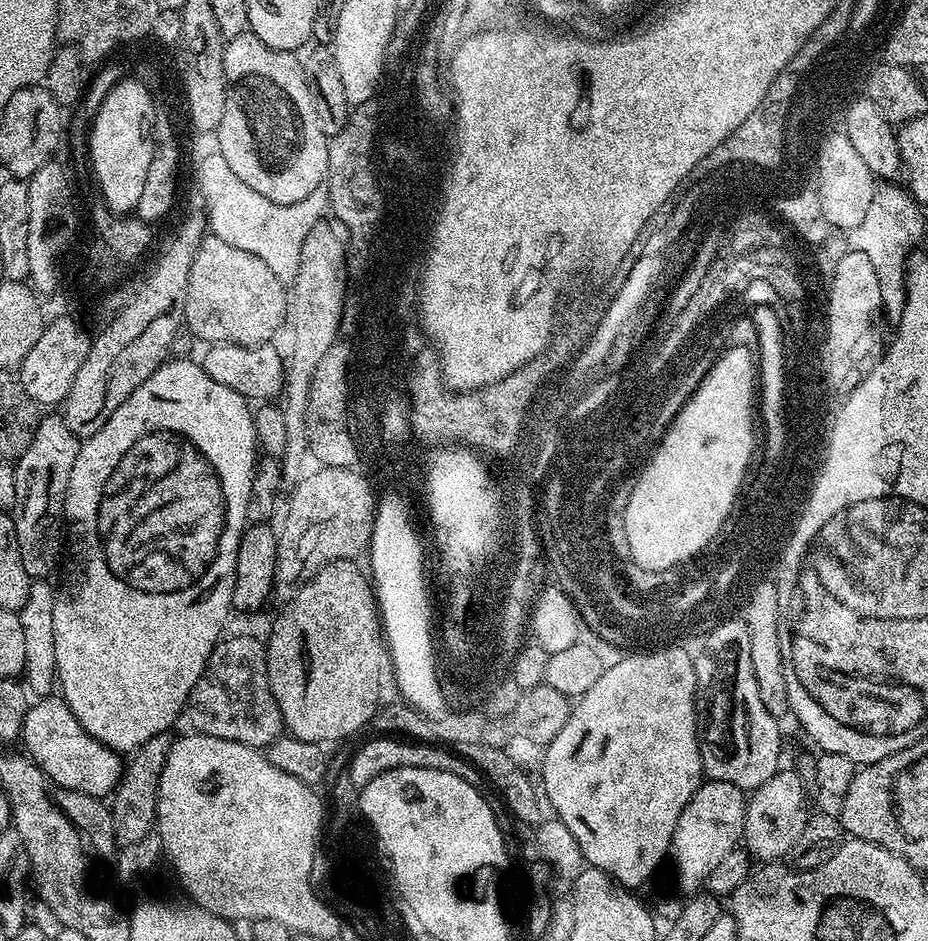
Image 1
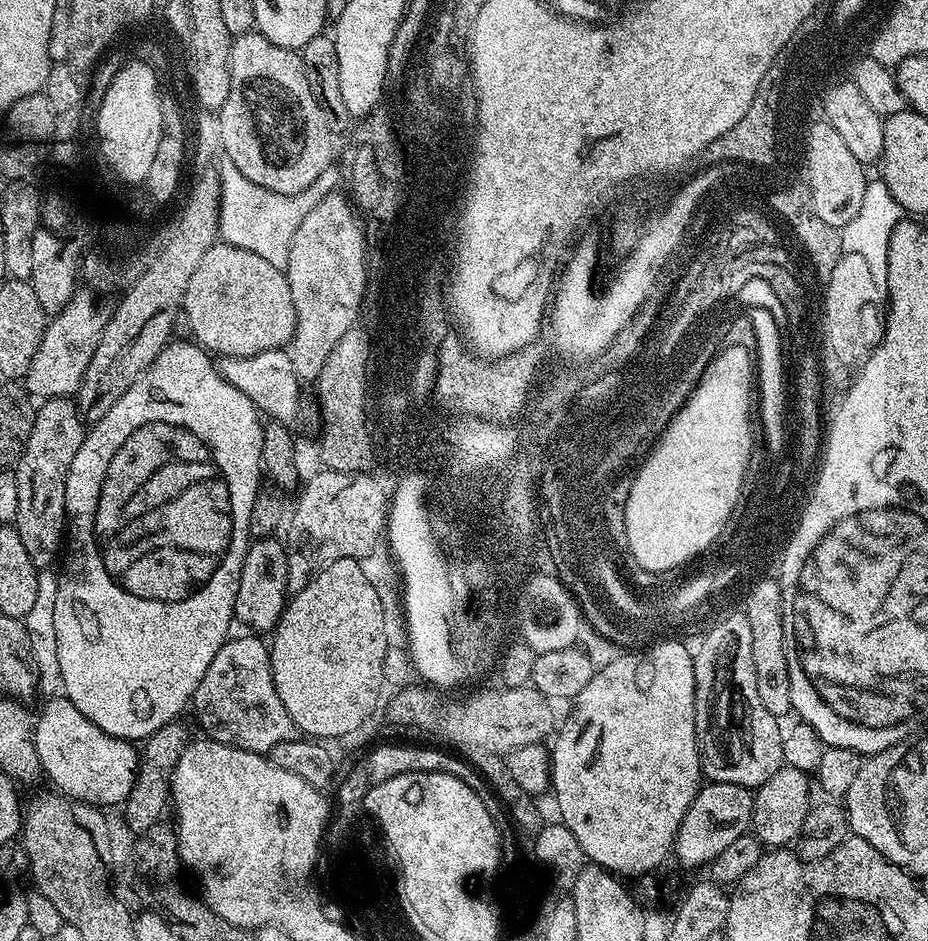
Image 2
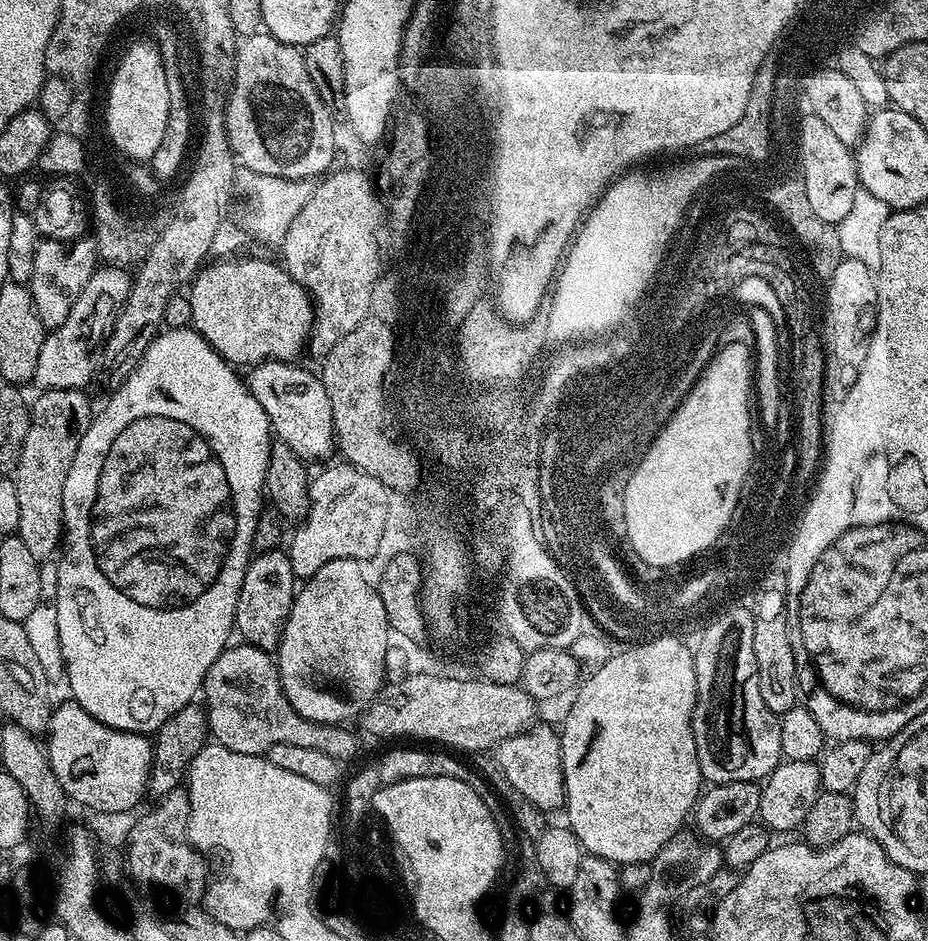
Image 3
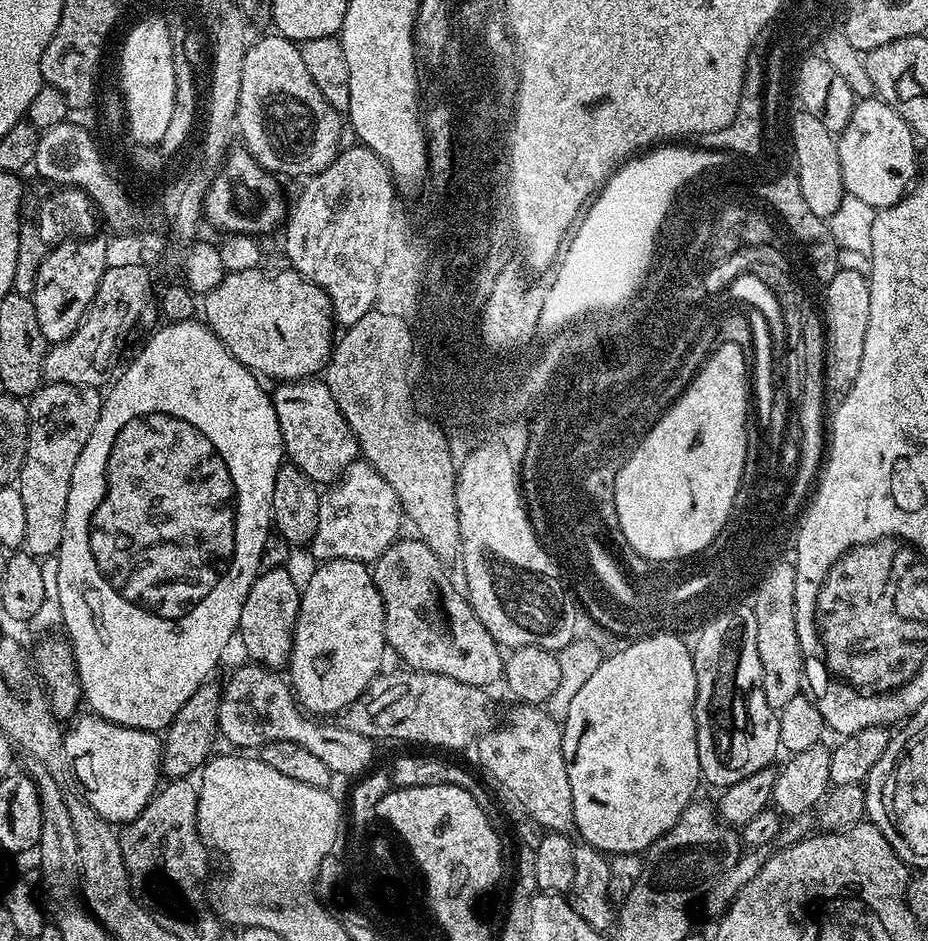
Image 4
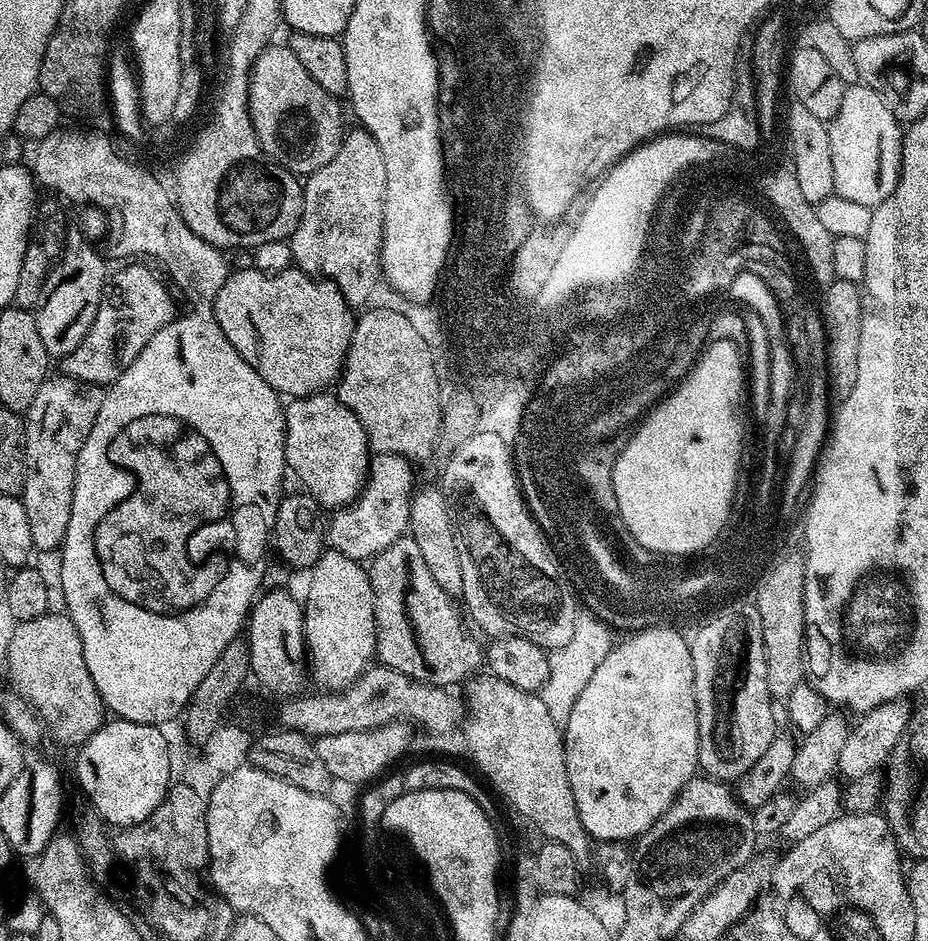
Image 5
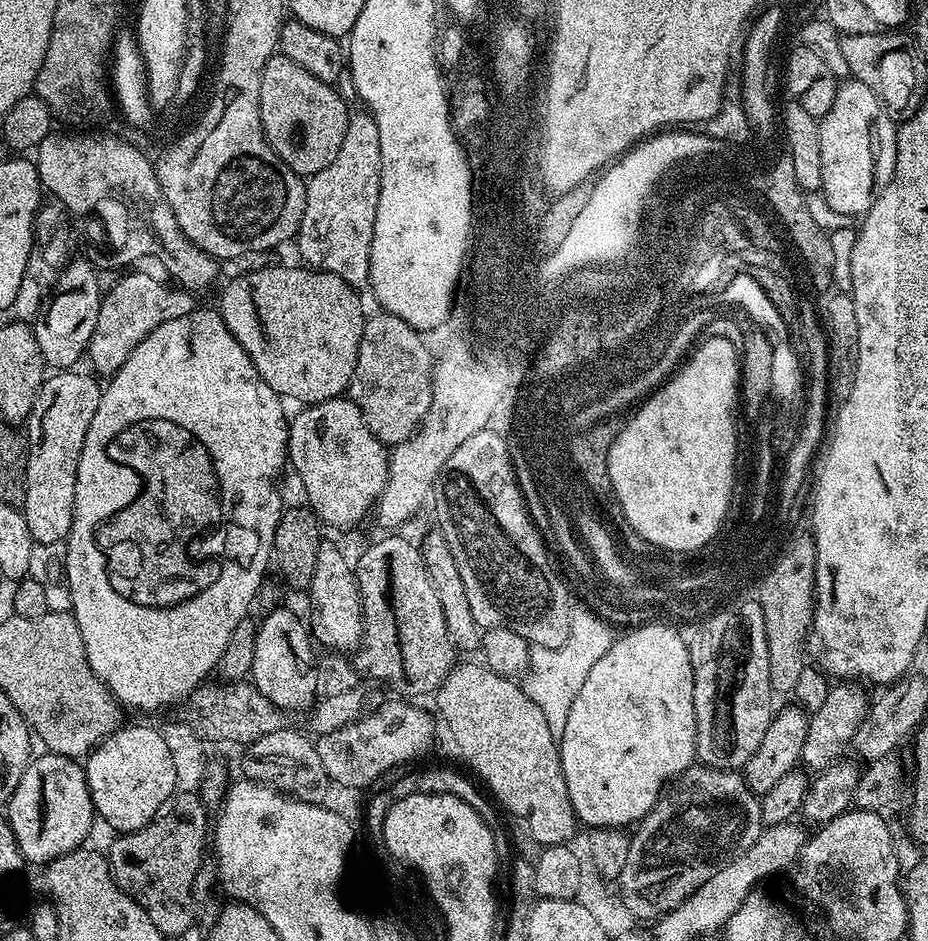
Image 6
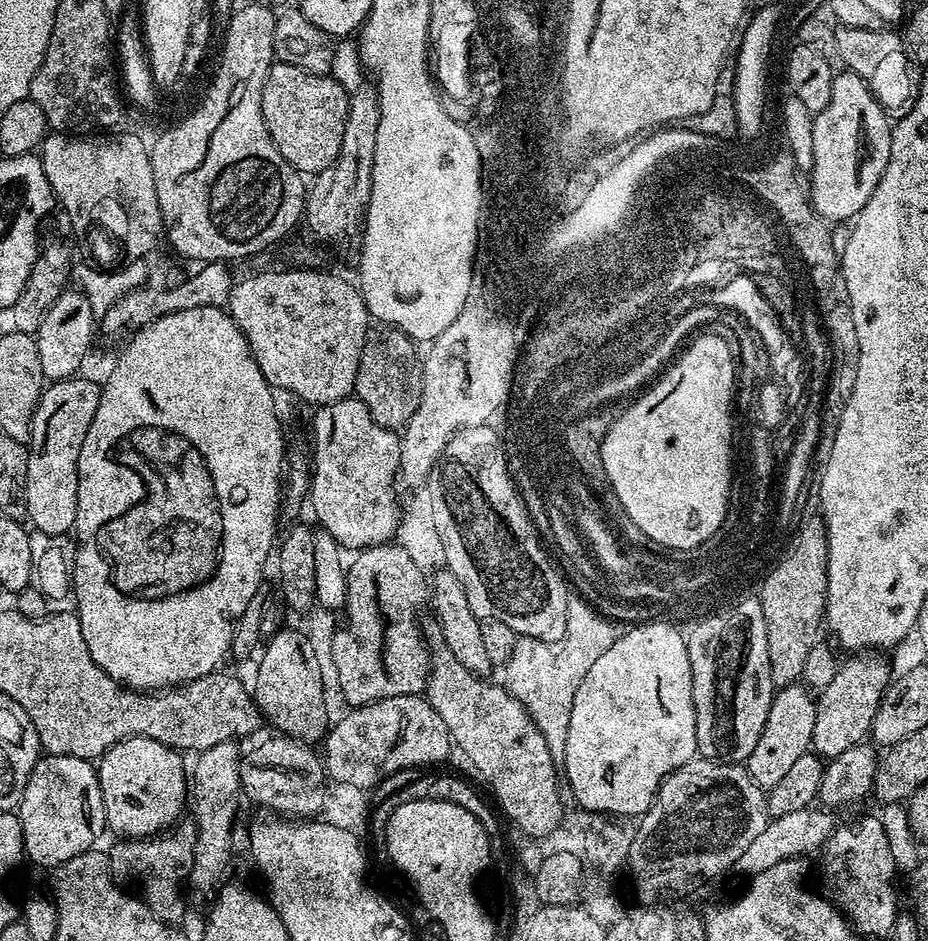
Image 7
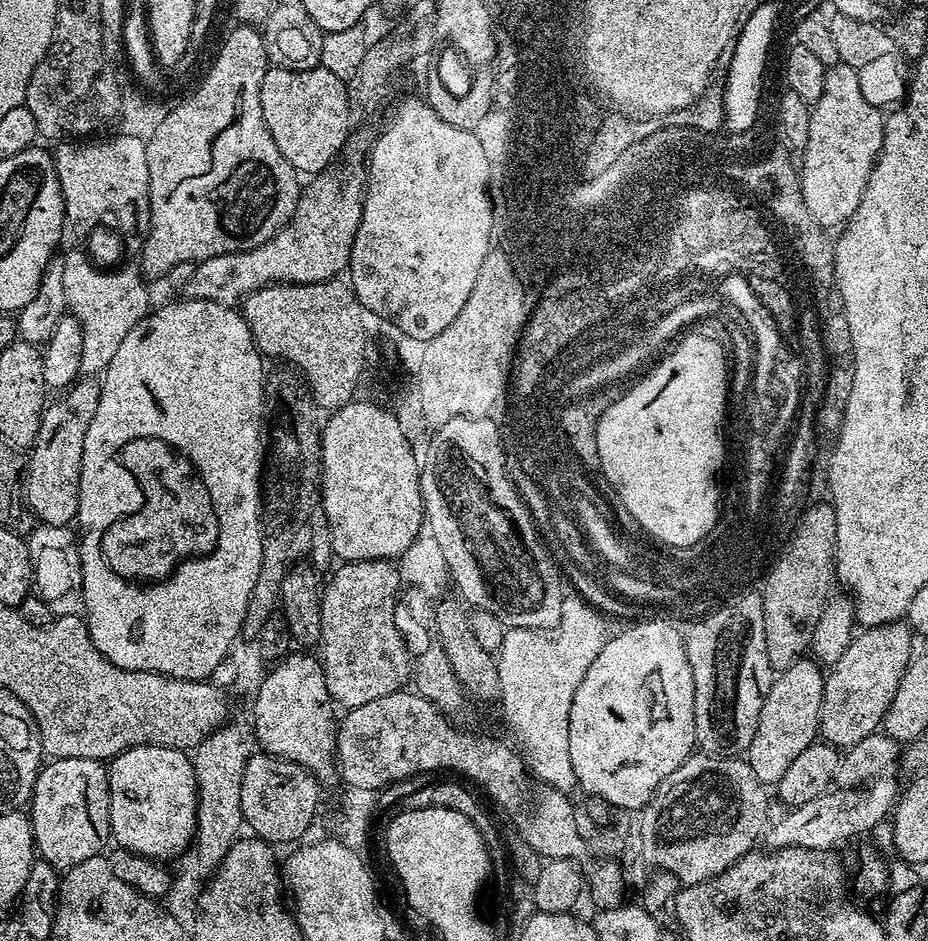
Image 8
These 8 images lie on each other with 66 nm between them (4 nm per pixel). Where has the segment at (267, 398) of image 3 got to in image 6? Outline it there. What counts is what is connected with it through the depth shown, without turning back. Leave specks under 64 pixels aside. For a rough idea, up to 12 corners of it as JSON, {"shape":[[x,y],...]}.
{"shape":[[347,398],[288,425],[290,468],[321,525],[352,528],[389,449]]}

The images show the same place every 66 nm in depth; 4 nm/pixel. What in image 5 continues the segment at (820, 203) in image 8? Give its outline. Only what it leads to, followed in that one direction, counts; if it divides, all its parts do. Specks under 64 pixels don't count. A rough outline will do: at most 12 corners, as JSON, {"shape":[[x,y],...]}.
{"shape":[[845,87],[828,124],[835,195],[870,209],[900,177],[902,125]]}

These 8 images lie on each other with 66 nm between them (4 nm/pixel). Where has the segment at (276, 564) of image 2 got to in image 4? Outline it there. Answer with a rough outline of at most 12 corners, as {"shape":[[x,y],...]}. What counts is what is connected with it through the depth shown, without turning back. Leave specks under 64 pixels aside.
{"shape":[[287,567],[261,571],[238,640],[247,659],[283,669],[301,589]]}

